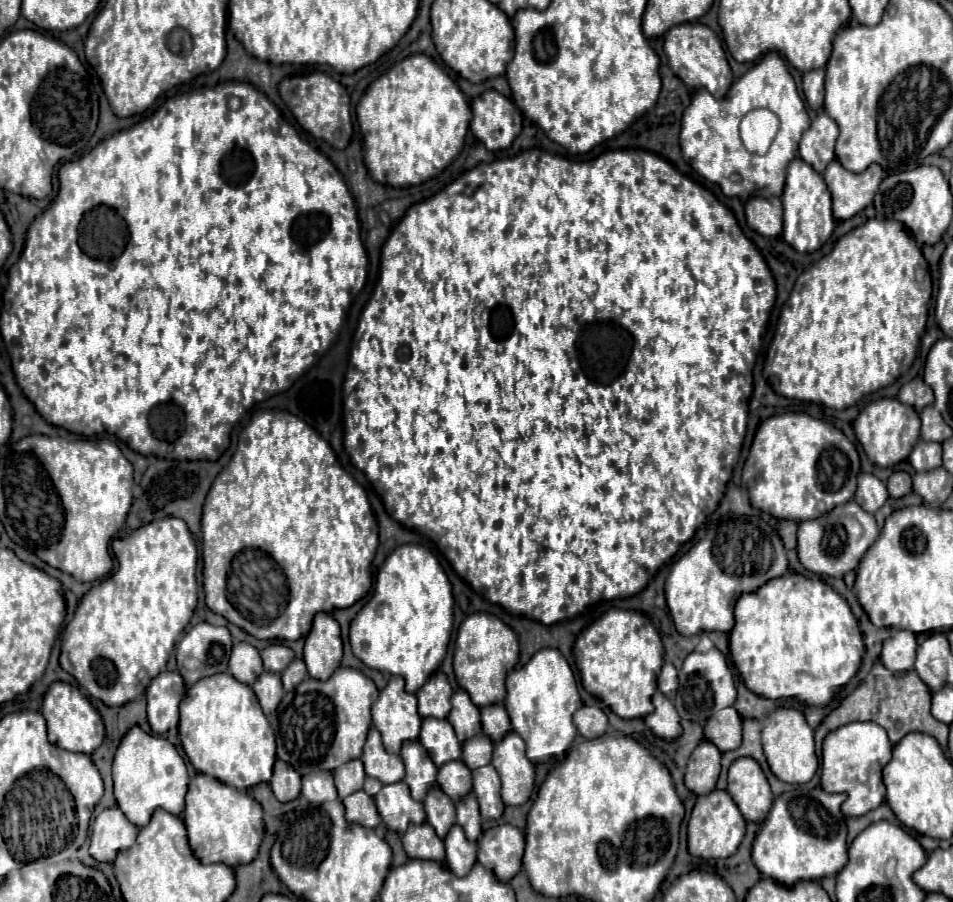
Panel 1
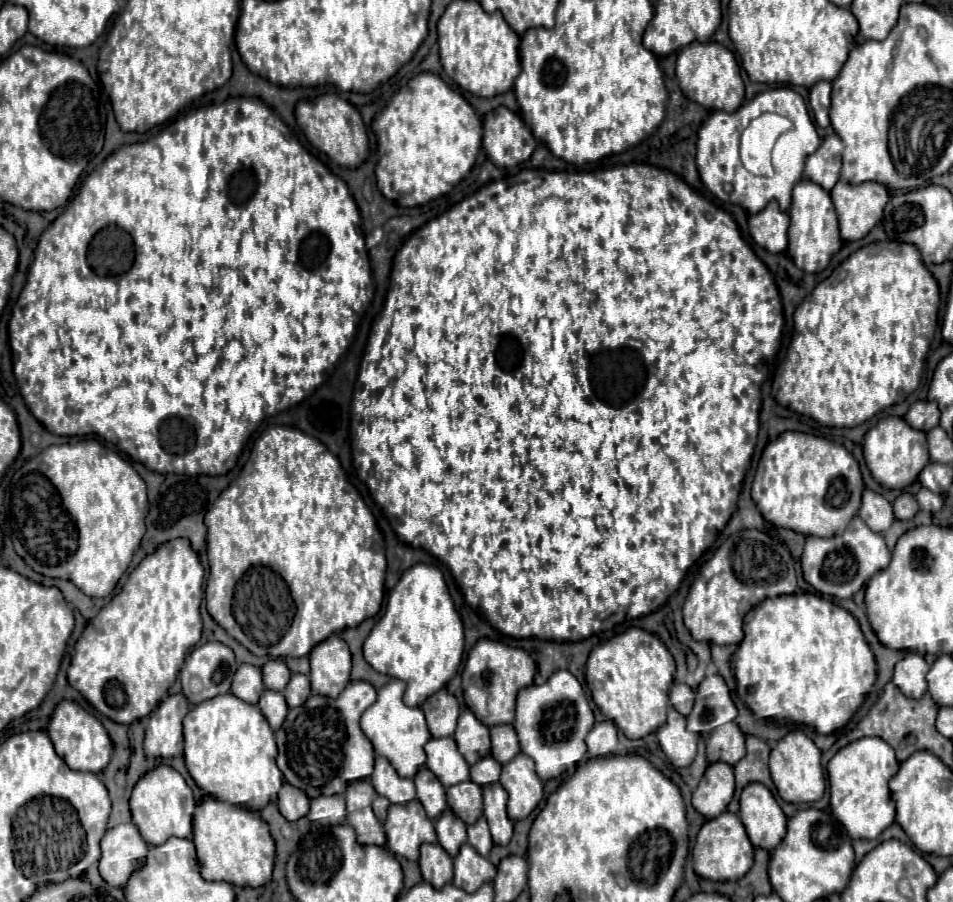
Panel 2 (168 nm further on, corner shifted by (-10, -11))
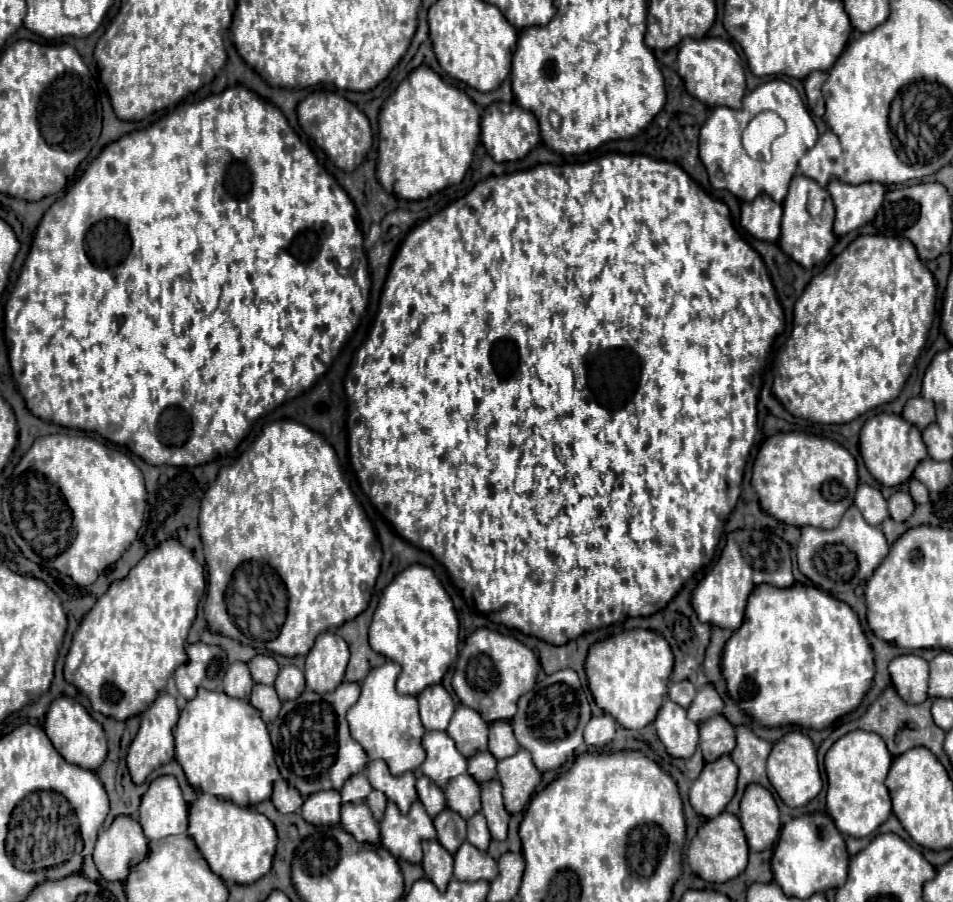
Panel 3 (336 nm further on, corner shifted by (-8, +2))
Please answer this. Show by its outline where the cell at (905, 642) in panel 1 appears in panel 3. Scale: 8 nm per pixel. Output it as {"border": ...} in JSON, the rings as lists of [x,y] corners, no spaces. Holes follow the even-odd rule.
{"border":[[[902,654],[890,662],[890,678],[896,692],[912,704],[928,698],[928,662],[916,654]]]}

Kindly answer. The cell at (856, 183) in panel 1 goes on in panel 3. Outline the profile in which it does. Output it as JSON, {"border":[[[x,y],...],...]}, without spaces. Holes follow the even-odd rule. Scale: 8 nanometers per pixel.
{"border":[[[832,180],[828,184],[828,192],[832,194],[836,206],[836,220],[834,220],[834,234],[844,236],[864,224],[868,224],[880,202],[886,194],[886,186],[880,182],[864,182],[860,186],[852,186],[840,180]]]}

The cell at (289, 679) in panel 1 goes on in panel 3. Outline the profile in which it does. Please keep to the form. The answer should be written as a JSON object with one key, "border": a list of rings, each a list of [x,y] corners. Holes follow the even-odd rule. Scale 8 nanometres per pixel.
{"border":[[[284,666],[274,682],[276,692],[280,694],[280,700],[292,700],[298,698],[304,690],[306,682],[304,682],[304,672],[296,666]]]}

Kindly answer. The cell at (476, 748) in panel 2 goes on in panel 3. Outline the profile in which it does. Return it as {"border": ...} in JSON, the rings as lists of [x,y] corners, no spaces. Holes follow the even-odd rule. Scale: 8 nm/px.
{"border":[[[464,704],[456,708],[446,732],[466,758],[480,750],[488,750],[488,724],[480,718],[480,714],[476,714],[476,710]]]}

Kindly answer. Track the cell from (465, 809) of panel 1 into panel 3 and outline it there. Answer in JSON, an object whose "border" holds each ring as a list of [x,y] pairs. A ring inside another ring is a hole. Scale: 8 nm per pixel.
{"border":[[[478,812],[472,818],[468,818],[468,842],[472,842],[478,850],[486,850],[490,840],[492,840],[492,836],[488,834],[484,814]]]}

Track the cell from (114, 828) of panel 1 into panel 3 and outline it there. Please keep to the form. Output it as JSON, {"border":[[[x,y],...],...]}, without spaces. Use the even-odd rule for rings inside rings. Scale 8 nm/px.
{"border":[[[116,816],[114,822],[100,832],[94,848],[94,864],[106,880],[124,882],[130,868],[140,864],[148,854],[148,838],[132,816]]]}

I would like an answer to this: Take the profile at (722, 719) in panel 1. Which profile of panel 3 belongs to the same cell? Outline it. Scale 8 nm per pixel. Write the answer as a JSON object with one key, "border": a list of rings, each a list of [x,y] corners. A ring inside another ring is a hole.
{"border":[[[716,714],[700,726],[700,748],[706,762],[714,762],[722,754],[730,754],[734,746],[736,746],[734,726],[726,720],[724,714]]]}

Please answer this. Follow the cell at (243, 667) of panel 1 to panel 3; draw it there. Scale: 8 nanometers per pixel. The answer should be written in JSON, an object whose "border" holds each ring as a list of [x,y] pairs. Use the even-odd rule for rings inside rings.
{"border":[[[234,662],[228,666],[226,676],[224,676],[224,692],[228,696],[248,700],[252,686],[254,686],[254,680],[246,662]]]}

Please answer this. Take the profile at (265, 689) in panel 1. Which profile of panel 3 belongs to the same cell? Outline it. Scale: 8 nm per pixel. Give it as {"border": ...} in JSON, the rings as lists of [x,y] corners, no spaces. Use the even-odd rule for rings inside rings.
{"border":[[[260,684],[254,686],[252,696],[250,696],[250,704],[256,706],[262,712],[264,722],[276,720],[278,710],[282,706],[282,702],[280,702],[280,698],[276,694],[276,688],[274,686],[260,686]]]}

